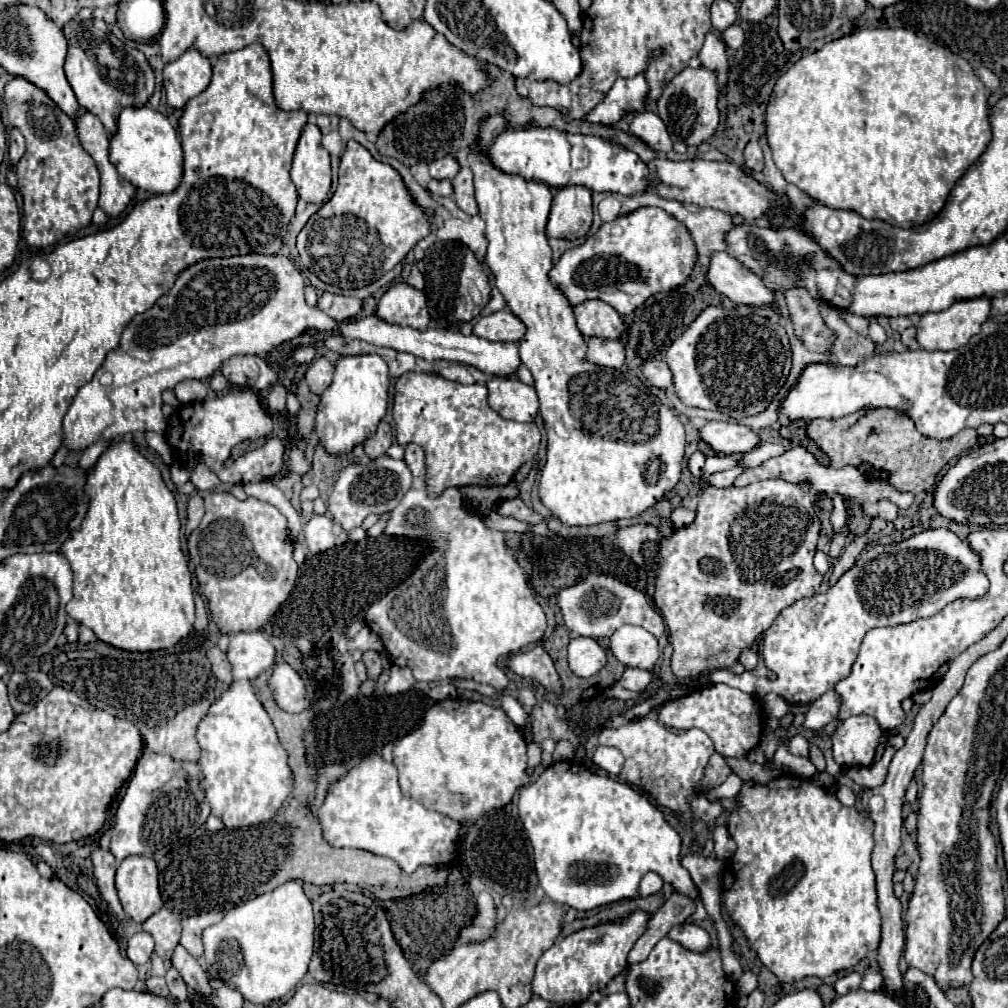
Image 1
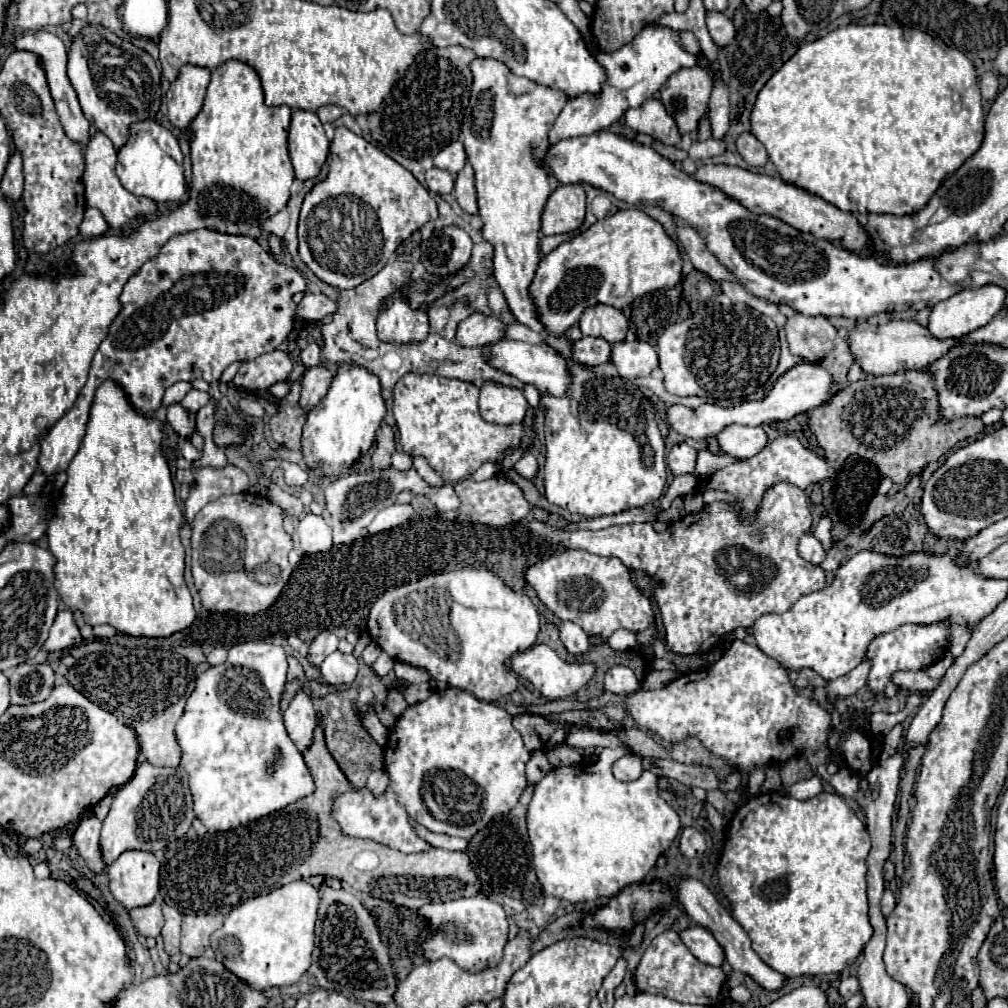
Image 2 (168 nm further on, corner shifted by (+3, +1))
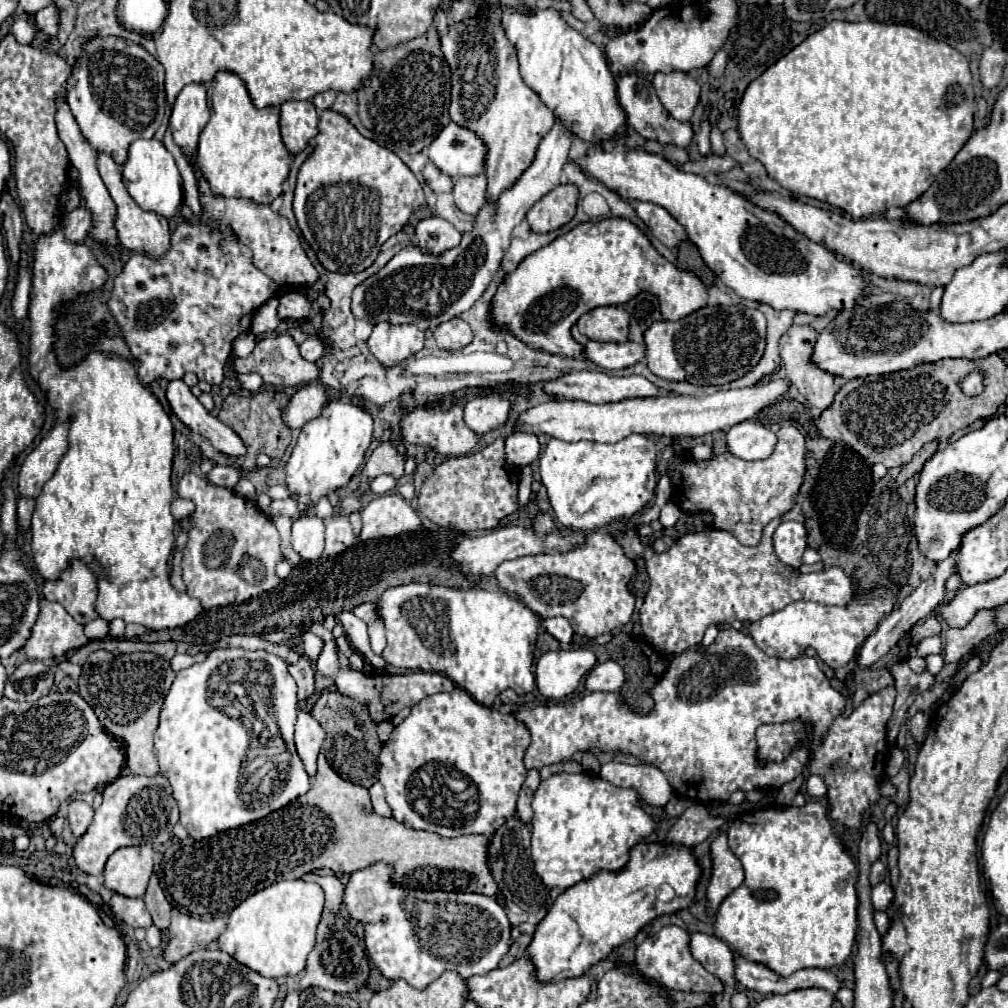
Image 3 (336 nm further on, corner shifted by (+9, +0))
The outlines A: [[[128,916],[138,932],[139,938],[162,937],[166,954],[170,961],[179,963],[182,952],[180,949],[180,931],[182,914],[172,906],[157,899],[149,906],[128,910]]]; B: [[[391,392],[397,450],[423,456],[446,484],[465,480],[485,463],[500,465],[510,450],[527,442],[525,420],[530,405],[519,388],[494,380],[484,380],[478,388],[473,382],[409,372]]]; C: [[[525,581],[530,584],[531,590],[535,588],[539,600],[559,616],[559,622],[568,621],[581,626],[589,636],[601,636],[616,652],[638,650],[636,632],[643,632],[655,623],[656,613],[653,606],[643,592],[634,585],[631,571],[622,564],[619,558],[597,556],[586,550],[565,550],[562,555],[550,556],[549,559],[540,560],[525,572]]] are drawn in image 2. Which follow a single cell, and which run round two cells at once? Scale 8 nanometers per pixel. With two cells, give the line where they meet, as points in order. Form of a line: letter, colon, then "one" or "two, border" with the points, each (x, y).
A: two, border (161, 902), (163, 925), (160, 933), (162, 936)
B: two, border (480, 388), (477, 405), (480, 415), (486, 421), (499, 424), (524, 421)
C: two, border (634, 633), (630, 629), (621, 627), (616, 629), (606, 639)

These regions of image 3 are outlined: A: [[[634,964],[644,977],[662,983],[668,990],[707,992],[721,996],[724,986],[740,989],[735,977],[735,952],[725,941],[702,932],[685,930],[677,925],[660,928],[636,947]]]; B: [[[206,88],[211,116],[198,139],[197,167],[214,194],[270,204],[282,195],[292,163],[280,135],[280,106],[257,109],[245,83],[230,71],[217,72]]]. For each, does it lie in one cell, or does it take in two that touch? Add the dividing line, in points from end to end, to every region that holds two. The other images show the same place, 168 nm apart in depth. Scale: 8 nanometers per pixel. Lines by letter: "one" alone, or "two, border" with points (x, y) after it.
A: two, border (691, 931), (689, 934), (690, 953), (706, 970), (714, 974), (724, 984)
B: one

